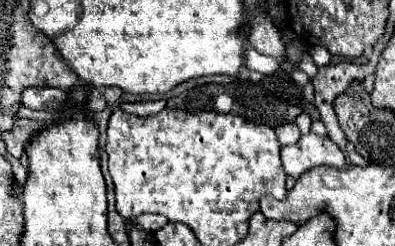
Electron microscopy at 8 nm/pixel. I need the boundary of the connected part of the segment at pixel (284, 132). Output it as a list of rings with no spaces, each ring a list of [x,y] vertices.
[[[286,123],[286,125],[280,125],[276,129],[276,135],[278,135],[280,145],[294,145],[294,143],[298,143],[298,139],[300,139],[302,133],[296,127],[296,123]]]

